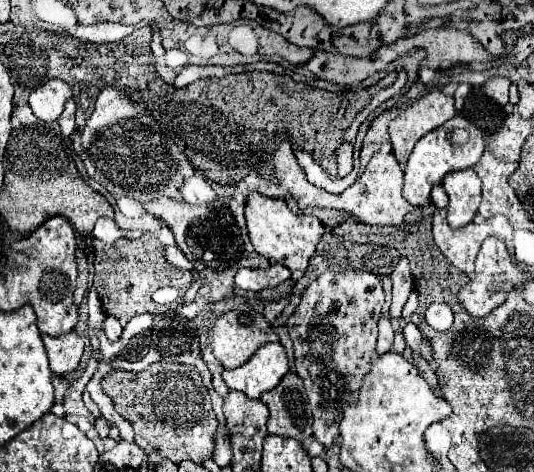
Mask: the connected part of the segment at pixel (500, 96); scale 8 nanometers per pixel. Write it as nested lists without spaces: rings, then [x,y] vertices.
[[[493,77],[485,83],[485,93],[495,103],[507,105],[509,103],[509,85],[511,85],[511,81],[507,77]]]

